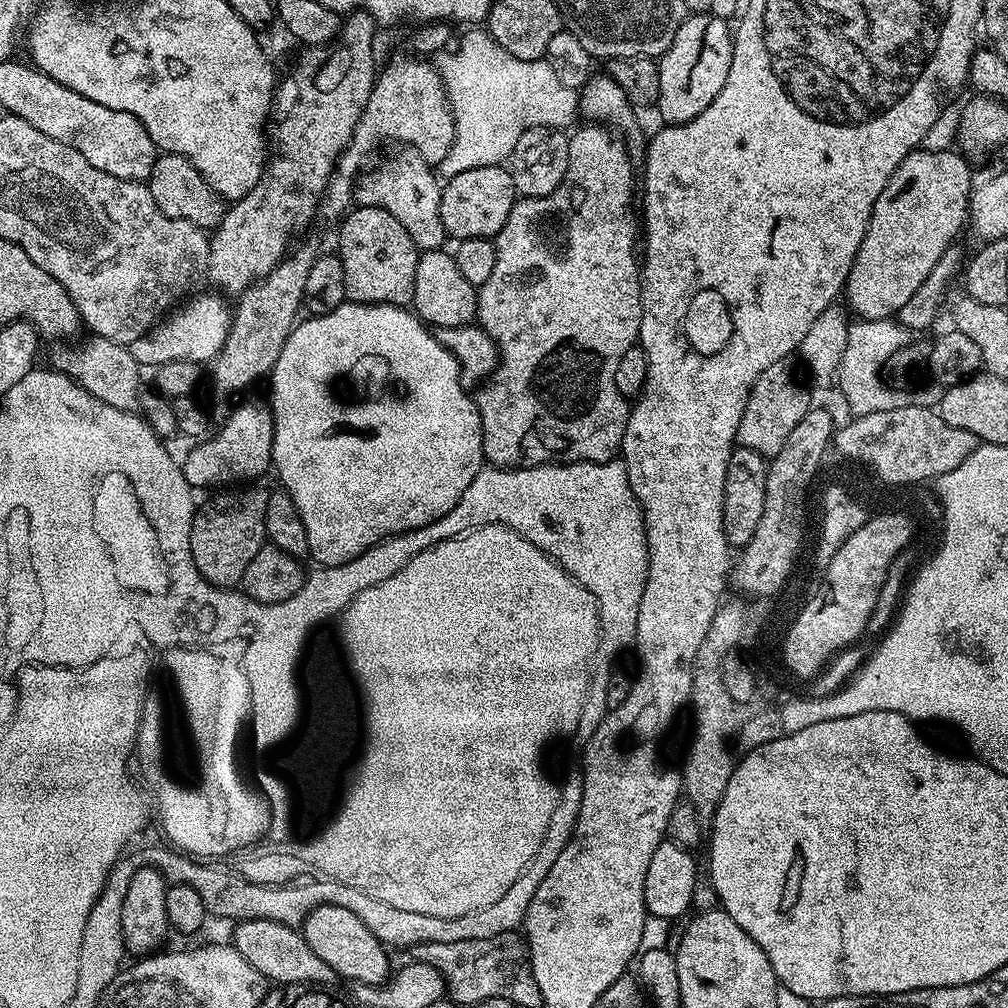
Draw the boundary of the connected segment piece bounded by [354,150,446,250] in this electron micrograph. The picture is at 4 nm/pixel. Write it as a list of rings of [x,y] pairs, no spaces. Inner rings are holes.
[[[404,150],[401,156],[388,160],[377,166],[373,172],[365,171],[355,181],[354,200],[360,206],[374,206],[394,214],[402,226],[406,226],[406,234],[421,250],[436,250],[446,240],[446,233],[440,217],[441,181],[437,173],[415,151]]]

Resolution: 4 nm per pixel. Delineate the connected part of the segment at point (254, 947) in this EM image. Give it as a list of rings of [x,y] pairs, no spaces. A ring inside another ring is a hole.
[[[254,918],[253,920],[242,920],[235,925],[236,928],[230,937],[233,948],[264,975],[265,981],[276,986],[287,986],[290,984],[307,984],[309,986],[332,986],[328,984],[337,983],[338,977],[314,950],[304,940],[303,931],[297,930],[290,925],[284,925],[278,921],[267,921],[266,918]]]

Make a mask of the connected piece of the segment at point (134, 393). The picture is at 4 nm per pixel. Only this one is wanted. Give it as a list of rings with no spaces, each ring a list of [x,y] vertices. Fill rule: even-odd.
[[[92,334],[89,340],[79,342],[60,342],[52,352],[51,367],[64,376],[70,377],[75,384],[81,384],[87,392],[94,394],[106,406],[114,406],[114,410],[136,412],[138,393],[142,387],[140,381],[141,365],[136,363],[131,347],[127,344],[110,342],[110,338]],[[80,343],[81,344],[76,344]]]

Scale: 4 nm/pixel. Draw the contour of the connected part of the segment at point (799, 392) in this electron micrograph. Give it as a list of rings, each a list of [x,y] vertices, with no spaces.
[[[792,356],[782,358],[770,366],[752,386],[748,396],[746,410],[742,410],[742,422],[738,422],[735,443],[742,448],[749,448],[766,458],[771,458],[786,446],[786,438],[794,431],[794,426],[806,418],[810,407],[808,392],[796,373],[797,361]]]

